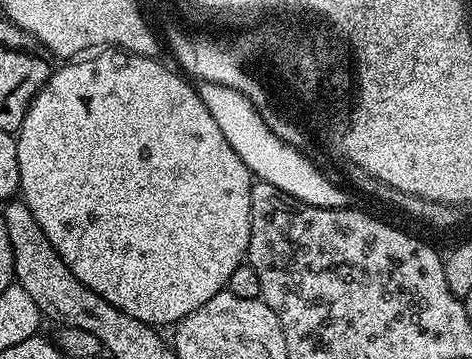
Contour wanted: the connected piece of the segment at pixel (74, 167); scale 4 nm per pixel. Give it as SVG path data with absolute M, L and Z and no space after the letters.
M110 47L63 65L66 65L63 69L55 68L47 76L45 85L35 95L24 123L16 134L20 155L21 200L32 211L36 223L40 223L48 243L52 243L60 259L64 259L68 271L72 271L72 275L76 275L84 287L96 291L96 295L112 303L112 307L132 315L132 319L140 319L151 327L173 326L182 321L184 315L196 311L196 307L208 303L212 295L223 292L232 271L236 271L236 267L247 260L246 249L250 246L251 171L229 145L208 107L201 101L197 88L190 86L181 72L173 73L168 66L161 65L158 59Z

